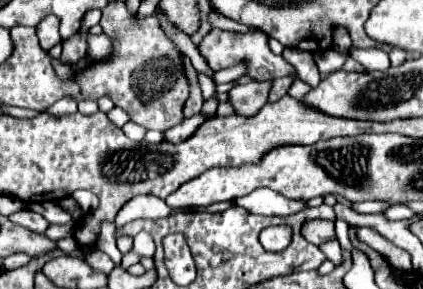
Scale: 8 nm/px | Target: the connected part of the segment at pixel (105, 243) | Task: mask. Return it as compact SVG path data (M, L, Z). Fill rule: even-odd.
M105 223L105 227L101 229L101 237L99 237L99 243L97 243L97 249L101 249L101 251L105 251L111 259L113 259L113 263L119 267L121 265L121 251L117 249L117 245L115 245L115 225L113 223Z

